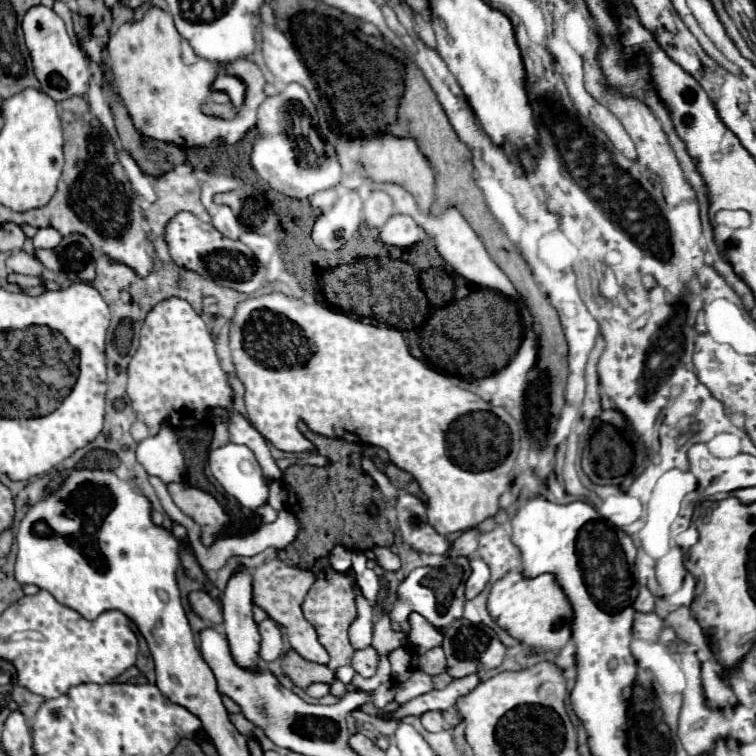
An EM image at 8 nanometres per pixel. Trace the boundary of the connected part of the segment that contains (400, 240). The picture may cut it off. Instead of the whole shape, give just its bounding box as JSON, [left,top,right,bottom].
[380,215,426,247]

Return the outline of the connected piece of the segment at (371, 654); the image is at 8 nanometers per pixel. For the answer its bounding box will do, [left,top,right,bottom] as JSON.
[352,647,378,677]

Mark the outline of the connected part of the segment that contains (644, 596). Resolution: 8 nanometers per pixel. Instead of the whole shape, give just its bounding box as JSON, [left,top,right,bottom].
[634,587,654,613]

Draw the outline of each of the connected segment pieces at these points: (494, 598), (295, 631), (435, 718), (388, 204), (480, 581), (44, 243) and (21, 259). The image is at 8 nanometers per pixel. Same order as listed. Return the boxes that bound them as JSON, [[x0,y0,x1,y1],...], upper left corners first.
[[488,571,574,651],[254,557,330,665],[420,711,444,733],[366,191,394,227],[466,559,490,599],[34,227,62,249],[6,251,44,275]]

